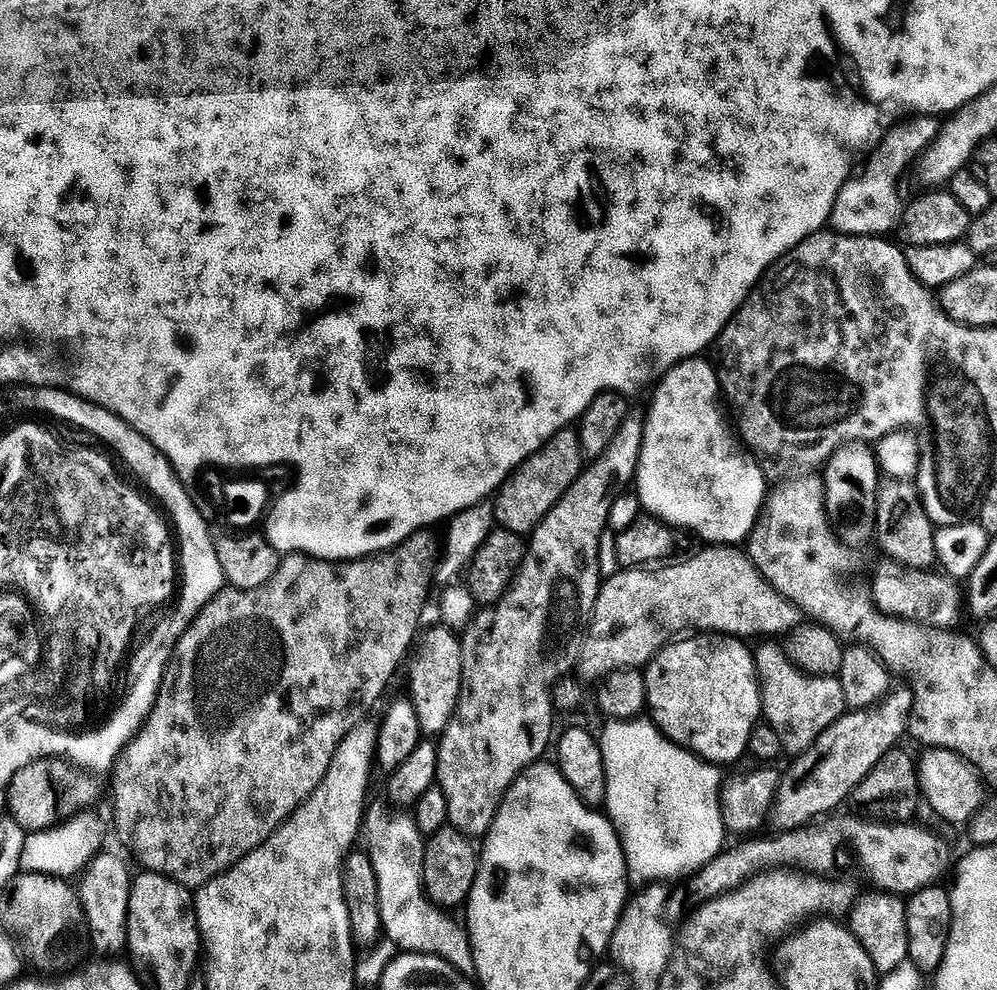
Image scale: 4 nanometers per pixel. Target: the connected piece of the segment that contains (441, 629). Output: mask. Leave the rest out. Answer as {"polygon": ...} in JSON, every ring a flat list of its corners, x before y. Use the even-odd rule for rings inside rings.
{"polygon":[[445,626,429,627,423,636,419,641,420,653,417,654,416,661,412,664,412,673,408,676,407,695,418,714,421,733,428,738,439,738,450,726,458,706,462,690,464,646,461,637]]}

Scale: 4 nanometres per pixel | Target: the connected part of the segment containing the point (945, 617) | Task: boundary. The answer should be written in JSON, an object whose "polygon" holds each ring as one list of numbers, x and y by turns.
{"polygon":[[912,570,904,576,884,574,877,578,872,586,873,600,877,608,885,615,895,616,897,619,911,620,913,623,922,624,932,630,948,630,953,624,954,614,964,608,964,592,959,583,947,575,934,574,932,570]]}

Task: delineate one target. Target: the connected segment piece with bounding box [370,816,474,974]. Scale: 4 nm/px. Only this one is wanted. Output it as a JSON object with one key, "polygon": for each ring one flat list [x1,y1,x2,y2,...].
{"polygon":[[400,816,392,820,372,840,370,855,378,878,378,902,382,910,383,935,394,941,405,953,419,952,437,956,459,972,473,971,472,944,468,933,433,904,424,891,422,867,426,838,418,830,415,819]]}

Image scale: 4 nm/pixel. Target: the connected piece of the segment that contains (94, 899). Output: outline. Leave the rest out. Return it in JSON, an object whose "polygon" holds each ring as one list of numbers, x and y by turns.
{"polygon":[[95,855,78,886,80,900,87,915,90,946,102,958,114,958,127,949,128,910,131,892,132,874,129,874,125,862,116,856]]}

